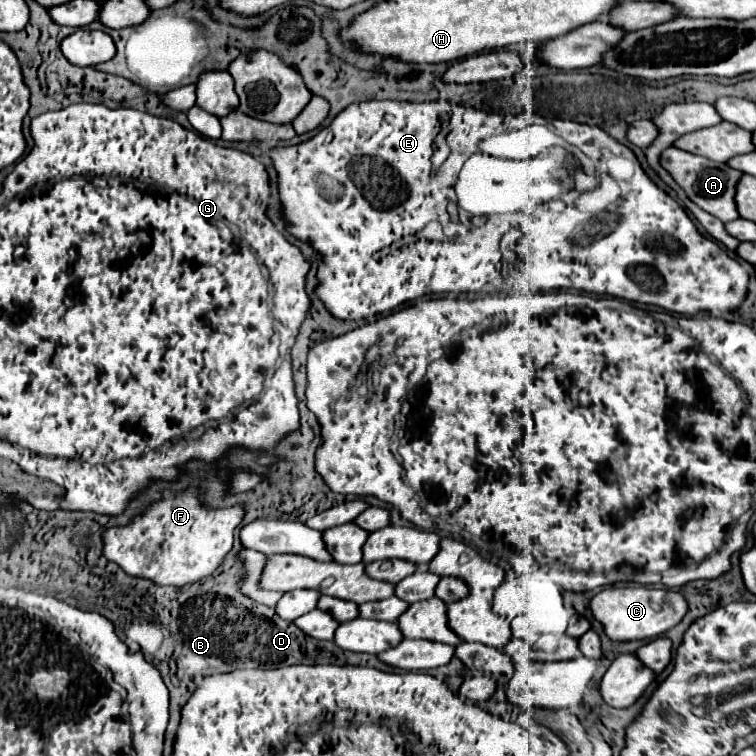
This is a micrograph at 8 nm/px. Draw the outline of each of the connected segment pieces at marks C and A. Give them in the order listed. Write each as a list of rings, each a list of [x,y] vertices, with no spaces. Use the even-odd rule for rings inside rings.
[[[607,587],[591,599],[591,611],[597,621],[605,625],[605,633],[613,641],[653,639],[675,627],[689,611],[687,599],[677,589],[651,589],[651,587]]]
[[[669,147],[667,151],[663,151],[661,163],[673,175],[673,179],[687,191],[689,199],[693,203],[697,203],[701,209],[709,211],[723,223],[739,219],[739,211],[737,211],[737,203],[735,203],[735,189],[737,189],[739,179],[743,177],[741,171],[731,169],[727,163],[717,163],[703,155],[695,155],[695,153],[677,149],[677,147]]]

